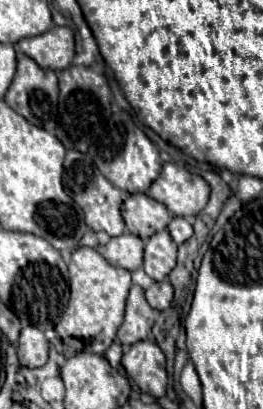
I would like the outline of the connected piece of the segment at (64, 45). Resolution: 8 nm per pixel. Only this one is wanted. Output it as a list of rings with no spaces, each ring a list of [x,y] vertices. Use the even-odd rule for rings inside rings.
[[[55,26],[45,34],[23,38],[19,48],[45,70],[65,70],[75,56],[75,34],[67,26]]]

